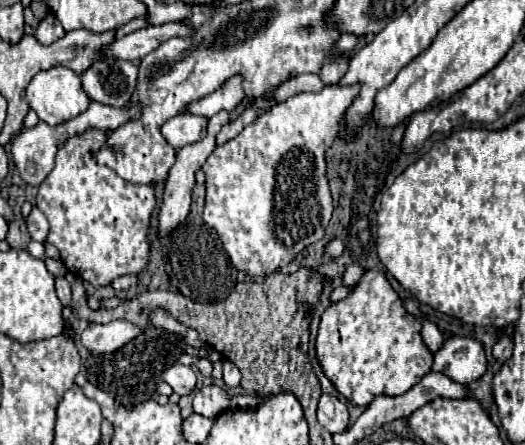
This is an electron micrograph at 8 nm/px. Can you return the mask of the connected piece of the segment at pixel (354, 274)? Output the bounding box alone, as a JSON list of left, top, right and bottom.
[342,264,364,286]

